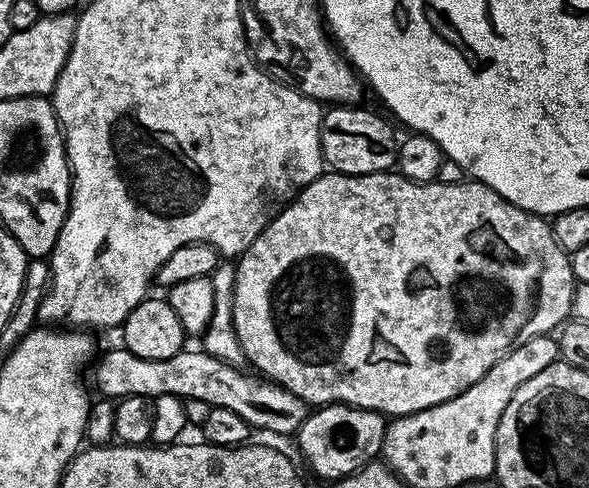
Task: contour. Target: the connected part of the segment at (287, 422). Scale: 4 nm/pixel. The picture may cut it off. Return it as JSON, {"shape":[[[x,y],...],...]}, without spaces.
{"shape":[[[125,346],[117,347],[103,356],[101,353],[92,364],[94,384],[102,391],[99,393],[103,397],[153,398],[172,394],[182,397],[183,401],[200,398],[200,402],[208,402],[211,408],[223,408],[240,414],[240,418],[244,418],[244,422],[248,422],[251,429],[263,428],[264,431],[275,432],[278,436],[286,436],[289,432],[290,435],[297,433],[298,427],[306,421],[308,405],[296,394],[265,378],[249,376],[248,373],[241,372],[241,367],[224,362],[201,350],[183,350],[172,354],[172,358],[145,360],[129,352]]]}

